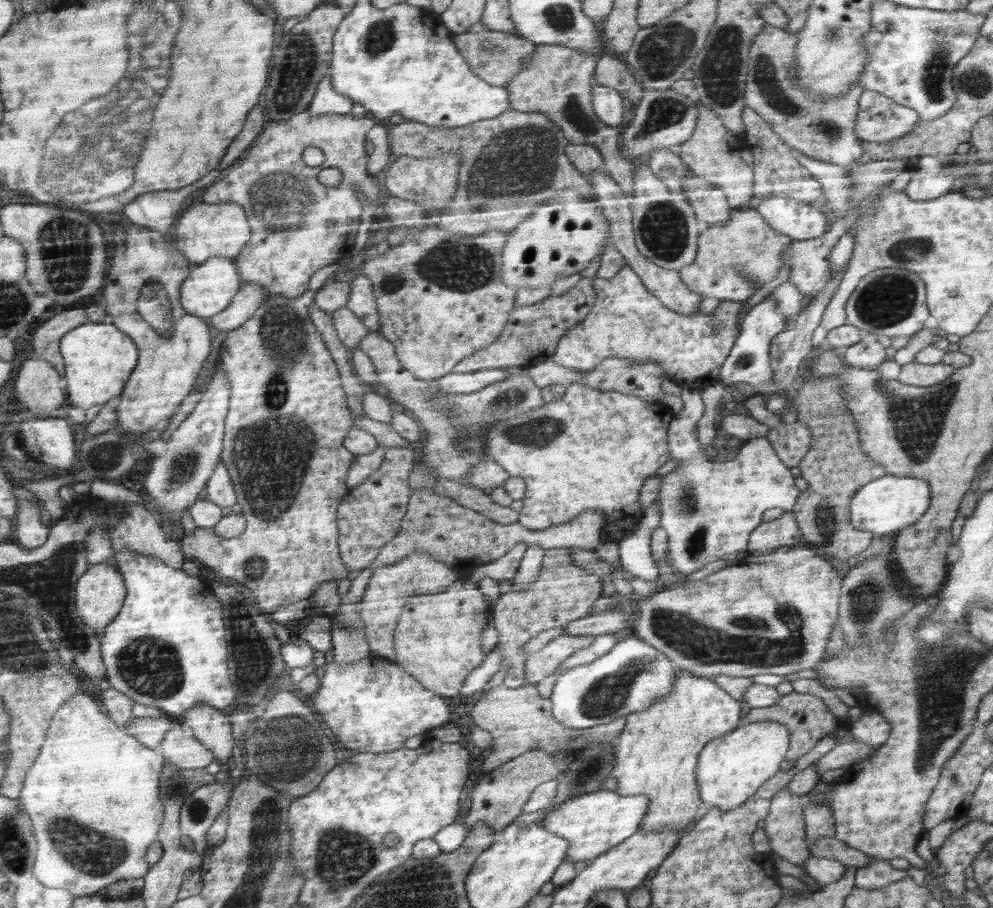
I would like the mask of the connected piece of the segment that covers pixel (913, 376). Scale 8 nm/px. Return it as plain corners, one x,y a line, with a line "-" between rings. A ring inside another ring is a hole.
915,360
901,367
898,380
902,384
919,387
939,385
949,376
952,376
958,368
945,363
920,364

